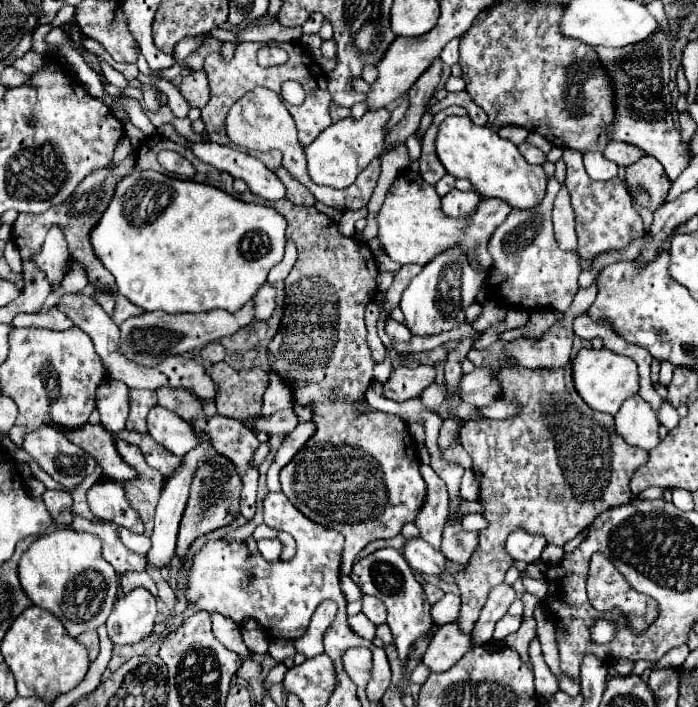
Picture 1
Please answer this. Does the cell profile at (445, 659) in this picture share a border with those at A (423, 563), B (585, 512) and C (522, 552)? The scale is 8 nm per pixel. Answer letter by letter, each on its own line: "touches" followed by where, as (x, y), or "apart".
A: apart
B: touches (462, 628)
C: apart

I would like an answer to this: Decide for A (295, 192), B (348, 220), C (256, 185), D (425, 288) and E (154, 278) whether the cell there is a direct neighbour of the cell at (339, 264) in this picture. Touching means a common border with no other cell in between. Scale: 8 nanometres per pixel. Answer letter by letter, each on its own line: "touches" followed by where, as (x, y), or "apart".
A: touches (297, 203)
B: touches (342, 234)
C: touches (275, 200)
D: apart
E: touches (280, 215)

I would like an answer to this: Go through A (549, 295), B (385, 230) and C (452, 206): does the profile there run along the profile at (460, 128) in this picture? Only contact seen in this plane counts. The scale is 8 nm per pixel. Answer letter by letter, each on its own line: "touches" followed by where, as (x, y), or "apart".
A: touches (537, 205)
B: touches (499, 199)
C: touches (477, 194)

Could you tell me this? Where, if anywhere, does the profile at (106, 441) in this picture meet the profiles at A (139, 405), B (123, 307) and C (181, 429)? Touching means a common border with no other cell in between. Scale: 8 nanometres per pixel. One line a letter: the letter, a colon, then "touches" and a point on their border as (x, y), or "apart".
A: apart
B: apart
C: apart

